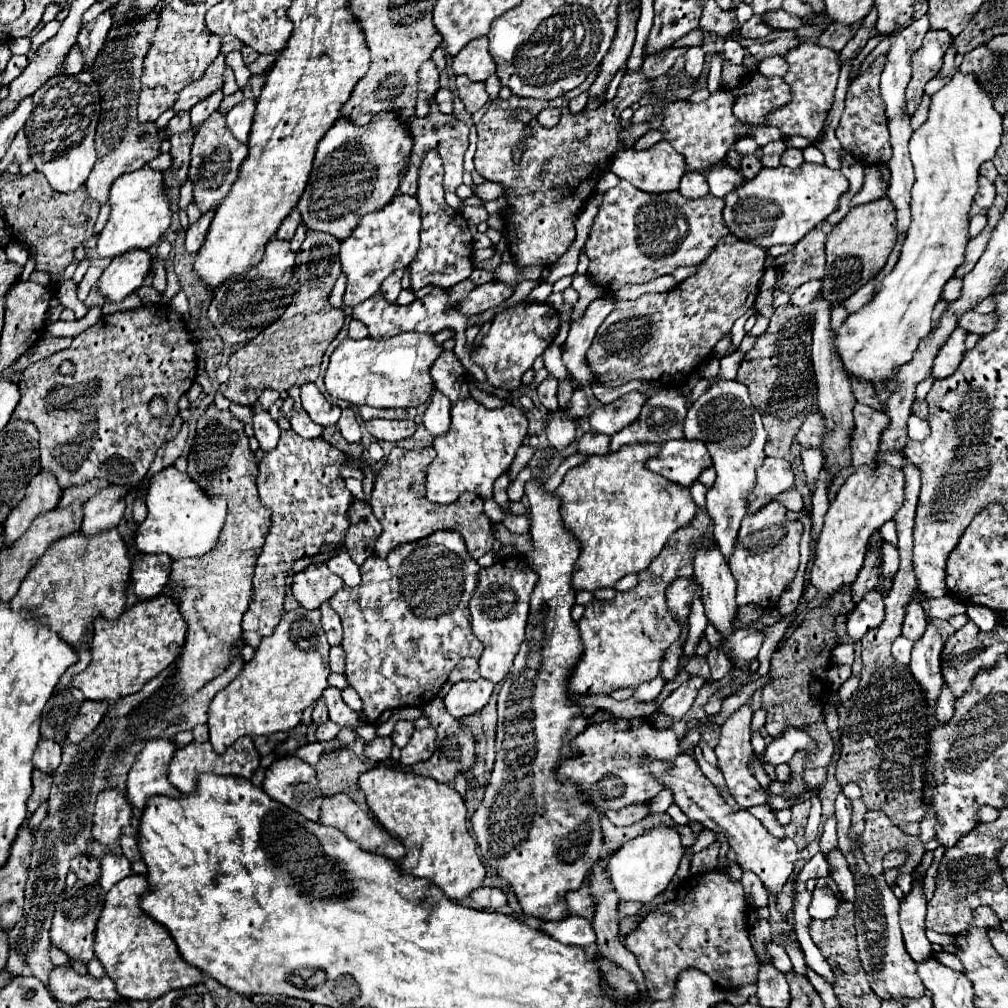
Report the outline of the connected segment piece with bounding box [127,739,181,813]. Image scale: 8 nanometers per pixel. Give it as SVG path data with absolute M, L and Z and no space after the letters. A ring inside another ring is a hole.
M169 739L149 741L145 749L137 755L137 761L127 773L127 801L139 813L145 807L145 801L153 795L179 797L181 793L167 781L167 765L175 753L175 745Z

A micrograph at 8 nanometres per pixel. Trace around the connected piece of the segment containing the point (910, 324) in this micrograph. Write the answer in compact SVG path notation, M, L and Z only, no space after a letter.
M957 71L943 89L931 95L927 121L913 133L909 141L909 153L915 167L915 185L913 185L913 201L911 201L911 227L905 237L899 261L893 271L883 279L877 295L859 311L851 313L841 329L835 331L837 353L843 361L845 371L861 381L881 381L893 375L897 365L911 361L911 353L917 349L919 341L931 331L931 311L933 305L941 299L943 287L947 279L955 273L955 269L963 263L965 245L967 245L967 225L969 225L969 209L973 203L973 195L977 193L977 177L979 167L993 159L995 151L1001 145L1003 137L1003 117L993 107L991 93L979 83L979 79L971 73Z

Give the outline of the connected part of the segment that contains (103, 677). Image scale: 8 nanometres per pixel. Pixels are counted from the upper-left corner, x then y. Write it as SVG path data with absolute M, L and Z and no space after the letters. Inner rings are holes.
M157 595L125 609L115 621L95 619L93 631L95 635L89 645L91 663L85 671L73 677L73 685L83 691L85 699L117 701L141 691L149 679L157 677L179 657L187 625L179 613L177 601L167 595Z

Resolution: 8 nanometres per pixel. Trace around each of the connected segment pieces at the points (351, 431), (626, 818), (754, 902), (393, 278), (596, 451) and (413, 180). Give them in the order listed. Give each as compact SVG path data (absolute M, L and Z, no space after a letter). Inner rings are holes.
M343 409L341 419L339 419L337 425L339 425L339 431L341 431L341 435L343 435L345 441L349 441L349 443L359 443L361 441L357 413L353 413L351 409Z
M633 803L619 811L607 811L607 819L613 825L633 825L633 823L641 821L643 817L647 817L647 813L649 813L647 803Z
M741 868L742 871L742 885L745 889L745 895L747 899L750 901L750 909L751 908L762 908L768 905L768 896L767 891L763 884L761 883L758 876L751 872L745 871Z
M395 271L381 283L381 293L389 299L389 303L393 303L401 291L401 277L403 277L403 271Z
M585 433L579 441L577 441L577 451L581 455L607 455L609 453L609 439L607 435L601 435L601 433Z
M431 99L431 111L427 117L413 117L409 119L409 131L411 131L411 137L413 137L413 149L411 149L411 159L409 159L409 167L407 167L407 173L403 175L401 183L399 183L399 193L401 195L417 195L417 169L421 165L421 159L423 155L429 151L429 149L437 149L441 159L443 159L443 165L445 165L445 191L455 191L463 181L463 155L467 151L467 137L469 137L469 127L455 119L453 115L445 115L439 111L439 105L435 99Z

